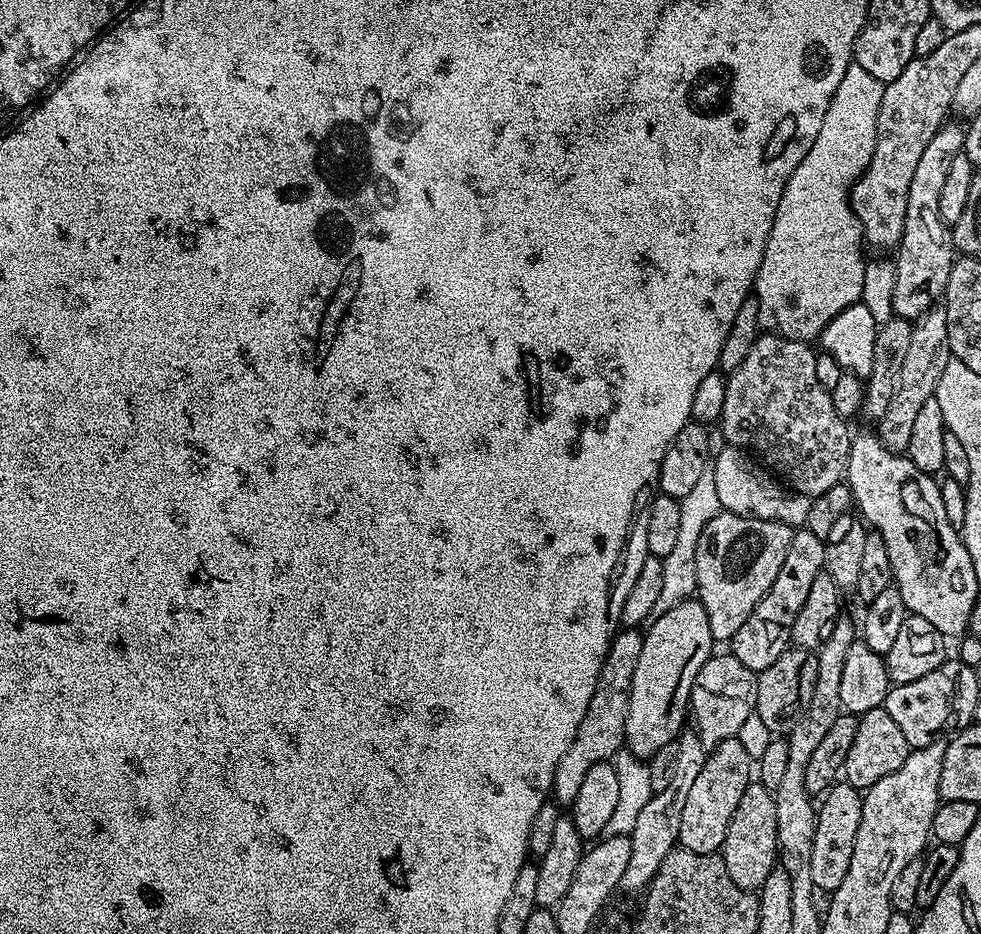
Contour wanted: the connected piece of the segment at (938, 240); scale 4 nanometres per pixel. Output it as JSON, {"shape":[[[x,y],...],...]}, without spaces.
{"shape":[[[946,122],[938,134],[930,138],[926,151],[914,169],[910,194],[906,197],[906,222],[894,252],[896,273],[893,290],[893,313],[903,316],[905,320],[915,321],[916,317],[929,312],[943,297],[954,263],[952,233],[949,225],[944,224],[938,214],[938,201],[944,179],[950,170],[950,162],[954,162],[954,158],[964,151],[964,128],[952,123]]]}

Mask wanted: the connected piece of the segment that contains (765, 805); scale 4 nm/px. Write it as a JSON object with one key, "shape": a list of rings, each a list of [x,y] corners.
{"shape":[[[750,782],[742,790],[742,799],[730,818],[730,830],[726,838],[722,855],[726,862],[726,874],[742,890],[756,892],[770,878],[778,866],[778,806],[773,792],[758,782]]]}

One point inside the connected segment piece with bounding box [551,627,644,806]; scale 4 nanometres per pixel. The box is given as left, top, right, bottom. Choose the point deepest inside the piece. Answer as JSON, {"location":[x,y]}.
{"location":[600,736]}

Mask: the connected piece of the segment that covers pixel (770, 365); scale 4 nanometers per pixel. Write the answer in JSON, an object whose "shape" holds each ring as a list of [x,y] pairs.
{"shape":[[[775,334],[757,336],[742,366],[727,373],[726,402],[722,406],[718,430],[724,436],[725,445],[742,448],[759,458],[791,491],[811,498],[826,494],[830,486],[845,479],[853,437],[848,436],[849,421],[834,410],[831,391],[818,382],[815,374],[817,353],[808,348],[811,347],[802,340]]]}

